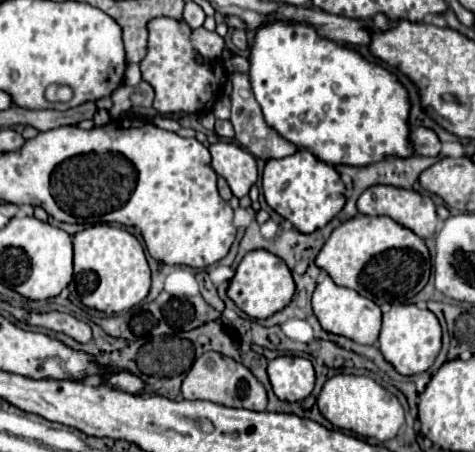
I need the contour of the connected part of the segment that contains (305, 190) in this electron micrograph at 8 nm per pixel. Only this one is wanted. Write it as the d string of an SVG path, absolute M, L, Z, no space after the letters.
M302 149L290 157L270 159L262 173L262 191L266 203L278 215L288 219L300 233L314 233L316 229L324 227L346 203L344 183L336 169L314 157L308 149Z

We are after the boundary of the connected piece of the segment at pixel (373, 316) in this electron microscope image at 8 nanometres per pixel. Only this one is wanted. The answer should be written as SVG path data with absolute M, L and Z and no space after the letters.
M326 275L322 283L316 287L316 291L312 295L312 309L314 309L314 315L318 317L322 329L328 333L348 337L362 345L374 345L378 341L380 321L382 321L380 307L374 301L358 295L356 291L336 285L329 275Z

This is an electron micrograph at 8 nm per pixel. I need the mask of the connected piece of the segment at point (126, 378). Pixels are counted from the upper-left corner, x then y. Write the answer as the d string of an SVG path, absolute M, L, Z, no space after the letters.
M108 369L108 371L110 371L110 377L108 377L106 383L108 383L110 387L124 389L126 393L142 393L142 391L144 391L144 383L142 383L142 379L134 377L132 373L128 373L128 371L114 373L112 369Z

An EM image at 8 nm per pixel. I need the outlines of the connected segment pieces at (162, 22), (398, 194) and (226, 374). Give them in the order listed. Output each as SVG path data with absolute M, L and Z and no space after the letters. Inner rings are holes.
M156 17L146 23L148 53L140 61L142 79L154 89L154 109L158 113L208 113L222 93L226 69L222 63L224 39L216 31L190 29L184 19ZM202 57L202 63L196 61Z
M374 185L372 189L366 189L360 195L358 211L362 215L386 215L422 239L432 237L438 229L438 215L436 215L436 207L434 207L432 199L426 195L420 195L412 189L392 189L390 185Z
M208 351L200 359L194 361L192 369L188 371L182 383L182 397L184 399L204 399L204 401L226 405L226 407L242 407L250 411L266 409L266 389L260 385L260 381L256 381L250 369L246 369L244 365L216 351Z

